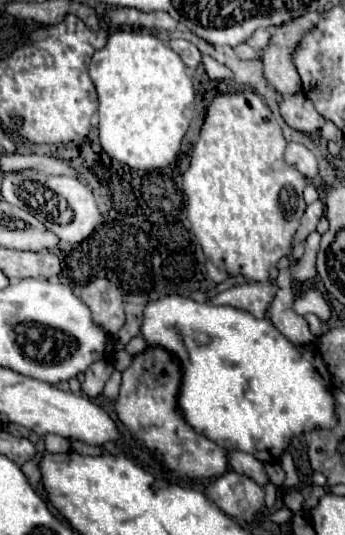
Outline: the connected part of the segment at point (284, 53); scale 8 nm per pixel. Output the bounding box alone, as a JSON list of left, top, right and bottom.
[261,16,313,94]

